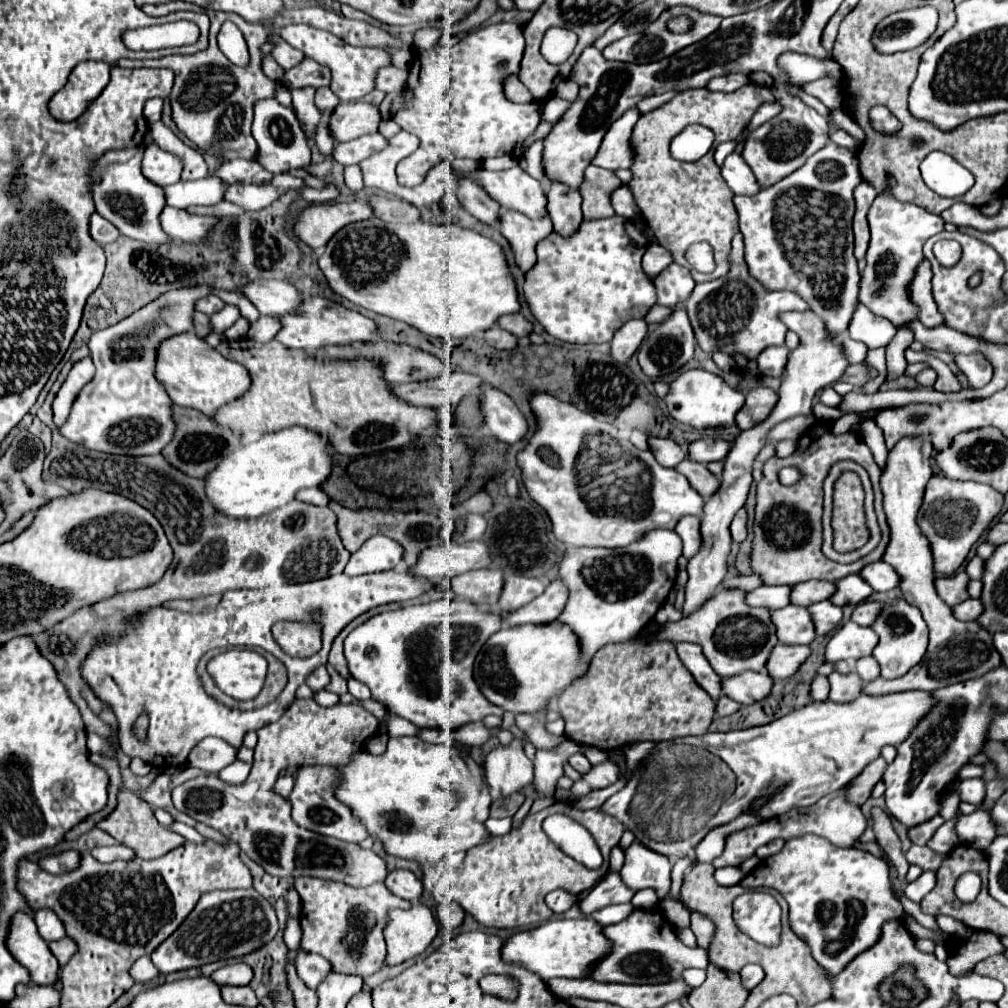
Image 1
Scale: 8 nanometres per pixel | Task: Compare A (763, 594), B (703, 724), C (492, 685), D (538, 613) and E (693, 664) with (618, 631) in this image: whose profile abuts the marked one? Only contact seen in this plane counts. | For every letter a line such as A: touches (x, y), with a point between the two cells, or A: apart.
A: apart
B: touches (610, 643)
C: touches (577, 635)
D: touches (568, 594)
E: apart

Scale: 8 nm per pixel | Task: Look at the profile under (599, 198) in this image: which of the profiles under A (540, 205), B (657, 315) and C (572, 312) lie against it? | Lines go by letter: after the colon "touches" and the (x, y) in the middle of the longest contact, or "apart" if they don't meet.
A: apart
B: apart
C: touches (599, 217)

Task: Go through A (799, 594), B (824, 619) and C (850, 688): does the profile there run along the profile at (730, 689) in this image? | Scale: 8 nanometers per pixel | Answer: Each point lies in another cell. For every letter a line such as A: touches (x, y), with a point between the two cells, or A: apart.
A: apart
B: apart
C: apart

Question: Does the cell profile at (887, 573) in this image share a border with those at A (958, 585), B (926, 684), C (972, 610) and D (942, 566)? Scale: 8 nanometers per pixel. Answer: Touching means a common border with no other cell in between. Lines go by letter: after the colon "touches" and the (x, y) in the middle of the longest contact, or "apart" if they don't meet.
A: apart
B: touches (894, 568)
C: apart
D: apart

